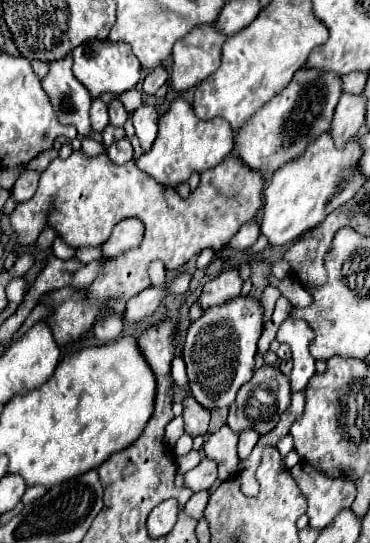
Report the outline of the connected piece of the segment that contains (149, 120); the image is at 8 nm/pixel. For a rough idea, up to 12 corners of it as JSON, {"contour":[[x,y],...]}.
{"contour":[[152,105],[134,111],[132,123],[142,153],[148,153],[156,133],[158,111]]}

